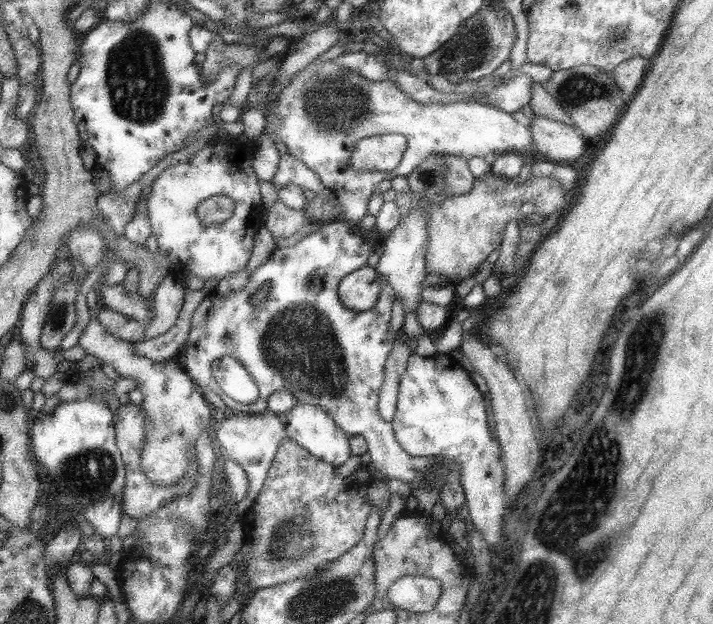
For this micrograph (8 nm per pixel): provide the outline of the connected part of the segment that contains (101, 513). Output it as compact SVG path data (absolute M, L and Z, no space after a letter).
M110 496L95 500L84 510L84 516L88 520L88 524L104 539L110 539L118 532L122 514L122 505Z

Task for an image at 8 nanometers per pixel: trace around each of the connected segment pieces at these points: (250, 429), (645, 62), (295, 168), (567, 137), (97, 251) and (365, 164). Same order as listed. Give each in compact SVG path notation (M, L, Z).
M268 410L256 414L234 413L231 415L222 415L222 421L220 423L215 421L215 419L216 416L212 420L211 426L215 428L215 441L218 442L220 449L222 449L221 456L223 456L223 458L229 458L232 462L241 466L248 477L249 487L246 498L242 502L238 502L238 508L236 509L237 514L244 517L246 511L250 506L252 506L254 499L258 496L259 490L262 488L271 462L276 456L278 447L280 447L280 441L288 438L287 432L284 423L280 420L280 417Z
M635 56L621 62L614 70L613 77L622 90L624 102L629 103L638 92L651 59Z
M288 153L279 160L277 171L271 183L278 190L281 186L299 186L302 190L308 189L316 195L323 195L328 188L322 184L320 177L299 158Z
M534 116L529 127L538 157L571 164L584 152L585 137L574 126Z
M74 229L69 233L67 242L70 259L80 260L87 272L98 266L103 252L108 248L99 231L94 232L90 229Z
M378 135L356 141L349 166L357 172L387 173L394 170L407 147L402 135Z

